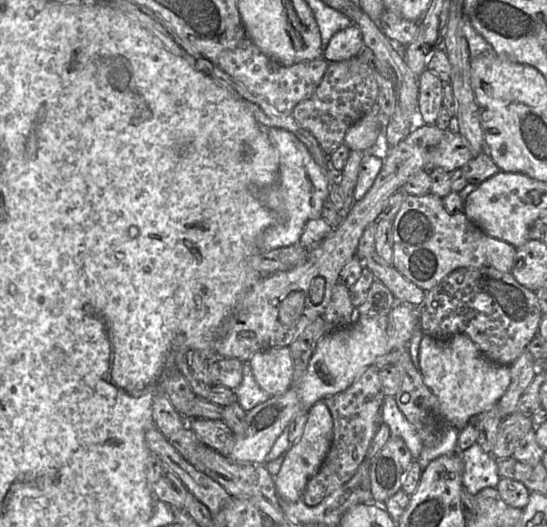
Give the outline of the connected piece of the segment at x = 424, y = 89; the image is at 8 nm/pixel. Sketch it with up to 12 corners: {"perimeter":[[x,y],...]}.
{"perimeter":[[429,69],[418,78],[419,121],[434,125],[444,83]]}

